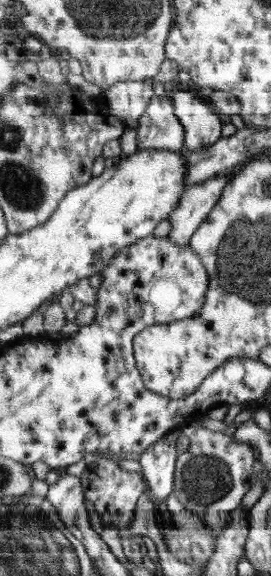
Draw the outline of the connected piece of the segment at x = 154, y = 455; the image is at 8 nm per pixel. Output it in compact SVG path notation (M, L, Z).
M179 427L161 438L140 456L141 472L148 483L147 492L156 508L163 508L165 499L174 491L179 453L177 439L181 437Z

